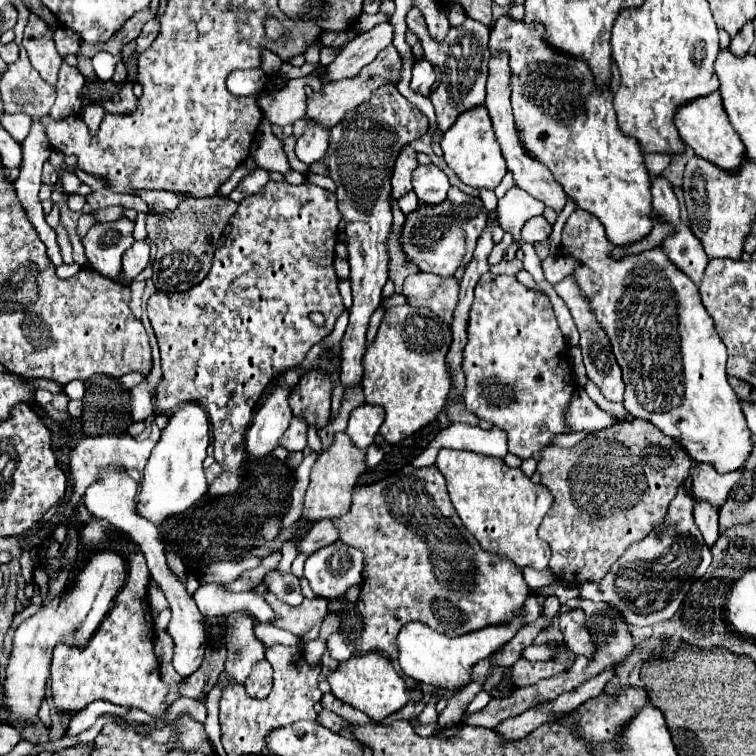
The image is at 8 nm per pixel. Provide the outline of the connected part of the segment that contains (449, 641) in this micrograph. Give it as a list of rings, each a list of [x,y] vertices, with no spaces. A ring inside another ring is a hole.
[[[528,595],[528,599],[522,605],[522,611],[518,611],[514,615],[514,619],[500,623],[500,625],[482,627],[478,631],[472,631],[472,633],[466,633],[460,637],[446,637],[446,635],[430,629],[422,621],[410,621],[400,629],[400,633],[396,637],[396,645],[398,645],[398,653],[400,653],[398,655],[400,667],[408,677],[412,677],[418,683],[426,683],[436,689],[450,689],[450,691],[460,689],[470,681],[470,671],[472,671],[474,663],[496,653],[504,643],[508,643],[510,637],[506,637],[506,635],[516,635],[532,619],[538,619],[538,615],[540,615],[540,601],[536,599],[536,595]]]

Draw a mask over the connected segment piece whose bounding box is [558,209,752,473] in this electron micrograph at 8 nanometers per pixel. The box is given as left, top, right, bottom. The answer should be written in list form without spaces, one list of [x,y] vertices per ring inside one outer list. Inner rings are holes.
[[[576,209],[564,225],[558,253],[578,263],[572,277],[610,339],[612,353],[626,383],[624,407],[634,417],[654,423],[664,435],[678,439],[694,461],[712,463],[720,473],[742,467],[752,451],[752,431],[746,427],[740,401],[726,379],[726,345],[714,329],[714,319],[706,311],[696,283],[670,263],[662,245],[620,259],[612,257],[614,249],[618,247],[608,241],[604,225],[592,213]]]

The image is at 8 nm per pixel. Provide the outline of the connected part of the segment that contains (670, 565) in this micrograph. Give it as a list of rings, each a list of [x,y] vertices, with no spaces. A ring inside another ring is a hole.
[[[680,485],[678,495],[668,507],[666,527],[662,527],[662,531],[654,531],[650,539],[630,547],[630,551],[612,565],[600,583],[582,583],[578,587],[578,595],[590,601],[606,601],[614,605],[630,625],[644,627],[670,619],[670,615],[678,611],[690,583],[700,579],[712,561],[710,547],[704,543],[704,537],[692,517],[694,503],[696,499],[692,491],[686,489],[686,485]]]

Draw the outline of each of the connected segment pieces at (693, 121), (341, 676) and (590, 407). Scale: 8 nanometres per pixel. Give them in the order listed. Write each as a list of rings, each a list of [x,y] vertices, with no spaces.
[[[714,91],[712,95],[700,97],[700,99],[692,99],[684,105],[680,105],[676,109],[674,115],[674,123],[678,127],[678,133],[682,137],[682,141],[694,149],[696,155],[710,159],[712,163],[716,163],[722,169],[736,169],[740,167],[742,159],[744,159],[744,143],[740,139],[740,135],[734,131],[734,127],[728,123],[728,115],[722,107],[722,99],[720,99],[720,91]]]
[[[362,653],[362,655],[352,655],[348,661],[342,661],[338,665],[336,671],[332,671],[326,681],[332,687],[332,693],[352,705],[354,709],[364,711],[366,715],[370,715],[372,719],[376,719],[376,723],[380,723],[384,717],[388,717],[390,713],[402,709],[408,701],[406,695],[406,685],[404,679],[396,673],[396,669],[392,667],[392,663],[380,655],[380,653]]]
[[[578,387],[570,399],[566,411],[566,431],[568,433],[594,433],[616,423],[608,413],[604,413],[584,391]]]

